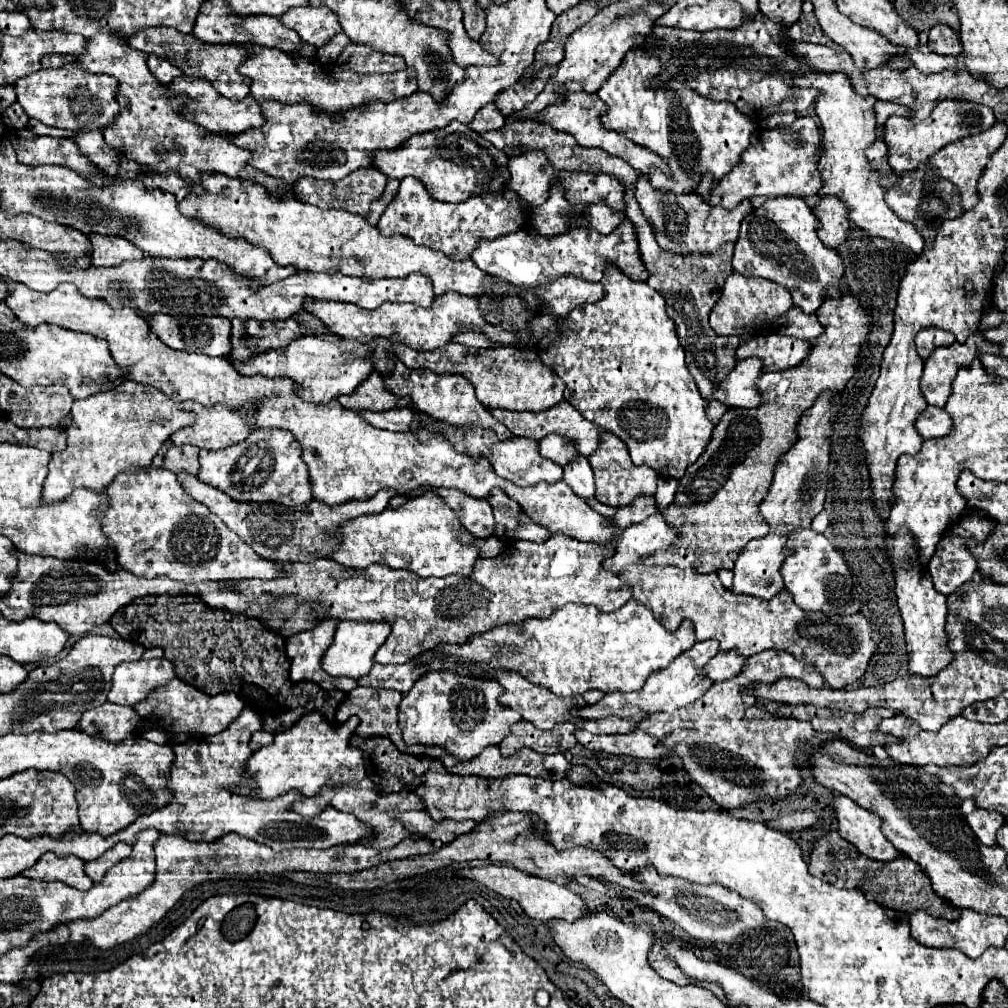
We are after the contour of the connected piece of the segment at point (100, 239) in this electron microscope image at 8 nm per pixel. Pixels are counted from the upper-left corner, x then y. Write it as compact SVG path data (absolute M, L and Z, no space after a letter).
M88 233L88 241L92 245L92 253L90 253L92 265L114 267L114 265L120 265L128 259L144 257L144 253L124 237Z

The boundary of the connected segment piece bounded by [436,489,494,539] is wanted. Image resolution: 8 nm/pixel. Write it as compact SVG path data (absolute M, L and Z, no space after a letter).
M436 489L442 493L442 499L452 505L452 509L458 513L464 527L468 527L470 533L478 535L480 539L492 537L494 531L494 515L488 501L476 501L468 497L466 493L460 493L458 489Z

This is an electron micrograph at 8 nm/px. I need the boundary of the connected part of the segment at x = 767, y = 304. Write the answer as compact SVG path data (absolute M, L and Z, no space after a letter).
M732 273L722 289L718 305L714 305L710 313L710 327L718 335L735 335L738 337L750 337L754 332L767 328L773 324L772 319L780 317L792 307L792 297L782 285L776 285L768 279L758 277L744 277L740 273Z

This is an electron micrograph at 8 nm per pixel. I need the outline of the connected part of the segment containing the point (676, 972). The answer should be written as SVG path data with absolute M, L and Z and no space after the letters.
M658 945L650 951L650 965L660 973L660 977L664 977L668 981L674 981L676 985L684 985L686 983L686 977L680 973L680 969L676 967L676 963L672 959L664 957L660 953L660 947Z

